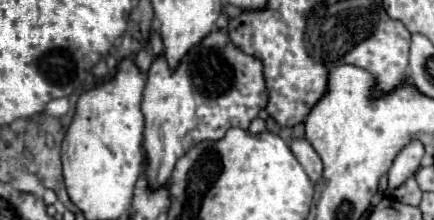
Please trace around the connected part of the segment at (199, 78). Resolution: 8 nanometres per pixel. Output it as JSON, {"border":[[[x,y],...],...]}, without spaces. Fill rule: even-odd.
{"border":[[[212,29],[196,47],[192,47],[182,57],[176,71],[168,67],[164,55],[158,55],[148,69],[148,79],[146,79],[144,99],[142,99],[142,113],[144,113],[144,119],[146,119],[144,157],[150,157],[146,175],[152,183],[152,187],[164,185],[170,179],[176,161],[188,149],[192,149],[196,143],[222,139],[224,133],[228,131],[228,127],[248,129],[250,123],[258,117],[258,113],[266,107],[266,103],[268,103],[268,89],[266,89],[266,83],[264,83],[262,61],[240,51],[230,41],[226,29]]]}

